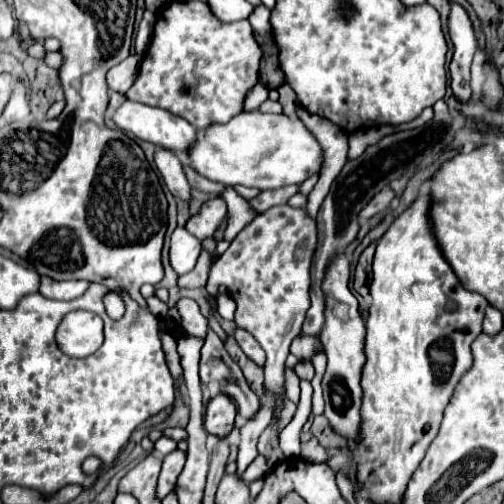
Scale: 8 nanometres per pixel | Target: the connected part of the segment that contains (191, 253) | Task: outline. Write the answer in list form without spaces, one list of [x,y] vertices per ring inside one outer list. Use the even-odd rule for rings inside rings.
[[[177,226],[171,236],[171,250],[169,250],[169,260],[173,270],[177,274],[191,272],[197,264],[199,252],[201,252],[201,242],[185,226]]]

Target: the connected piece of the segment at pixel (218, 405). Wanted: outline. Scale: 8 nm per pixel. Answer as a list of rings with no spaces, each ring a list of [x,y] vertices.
[[[219,394],[219,396],[211,398],[205,406],[205,416],[203,416],[205,430],[209,434],[223,438],[233,430],[235,416],[237,416],[237,410],[235,410],[235,404],[231,402],[231,398],[225,398],[225,394]]]

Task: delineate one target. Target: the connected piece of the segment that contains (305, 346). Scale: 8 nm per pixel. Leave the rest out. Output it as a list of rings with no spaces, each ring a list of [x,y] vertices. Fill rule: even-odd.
[[[295,338],[291,344],[291,354],[297,356],[297,360],[311,360],[317,352],[323,352],[323,344],[319,338]]]

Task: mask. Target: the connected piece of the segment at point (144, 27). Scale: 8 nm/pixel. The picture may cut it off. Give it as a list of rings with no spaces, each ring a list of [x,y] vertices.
[[[146,10],[139,24],[137,36],[135,36],[135,54],[137,54],[137,56],[143,56],[143,54],[145,54],[147,46],[149,46],[149,40],[151,40],[151,30],[154,28],[154,24],[152,23],[155,23],[155,21],[156,16]]]

